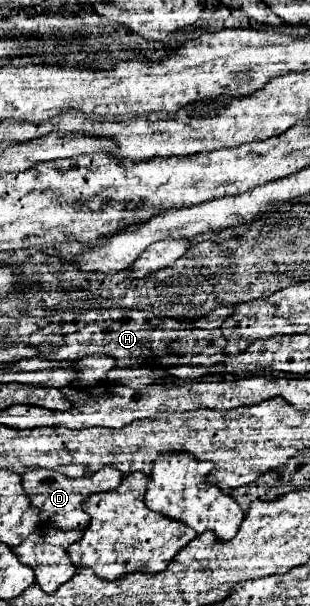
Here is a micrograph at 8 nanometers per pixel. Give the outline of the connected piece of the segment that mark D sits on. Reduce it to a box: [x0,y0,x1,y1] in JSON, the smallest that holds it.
[21,467,123,531]

